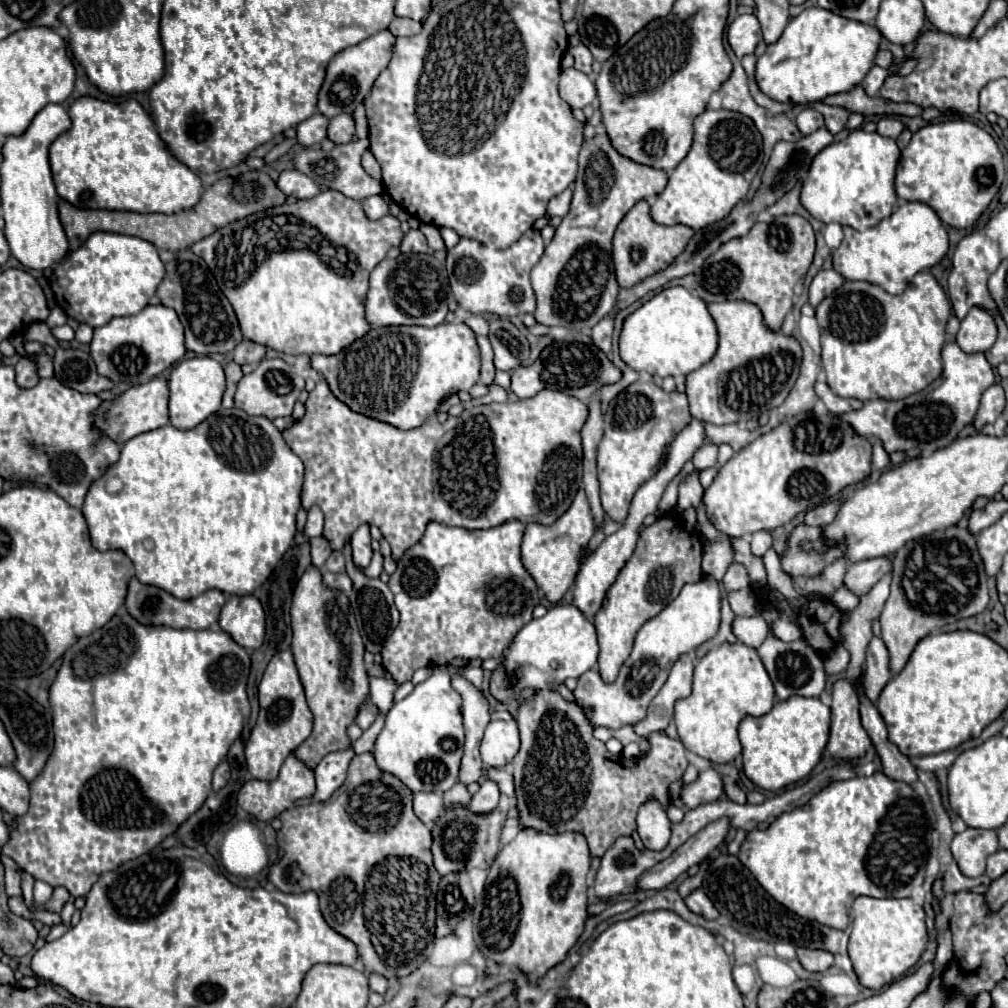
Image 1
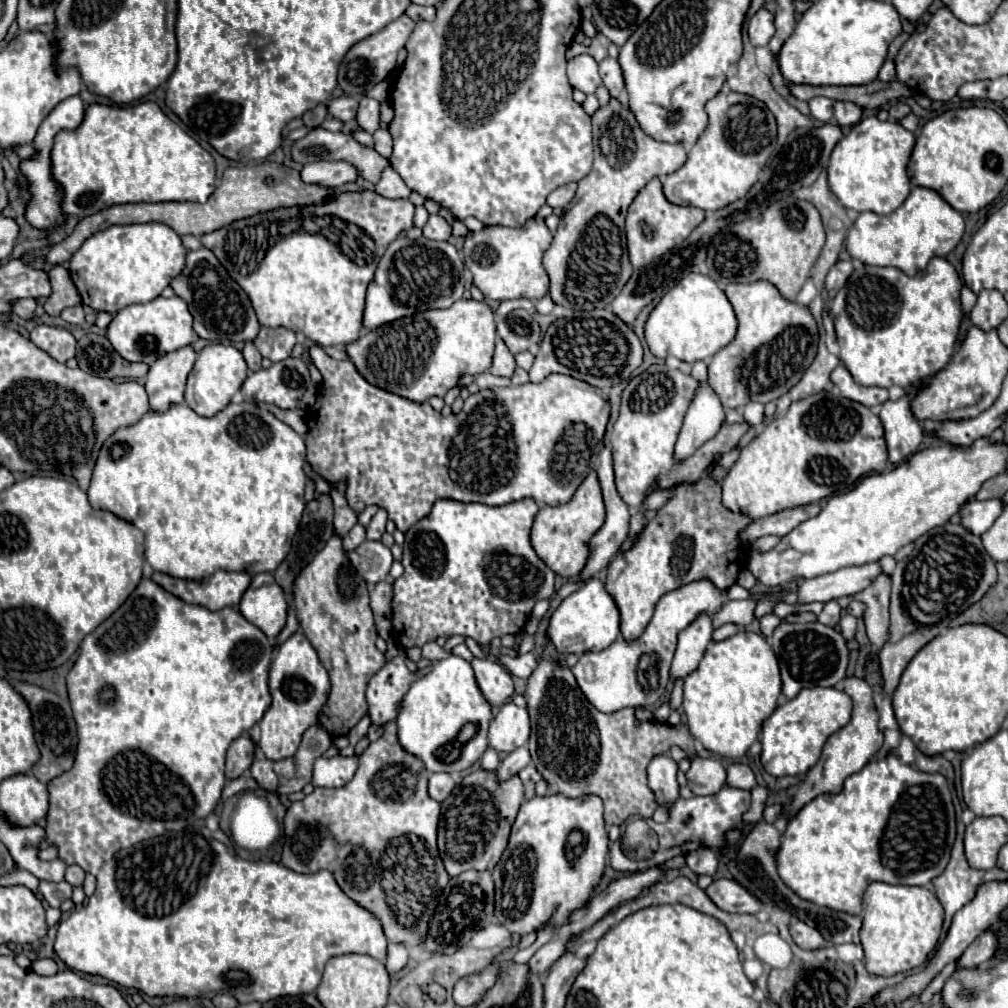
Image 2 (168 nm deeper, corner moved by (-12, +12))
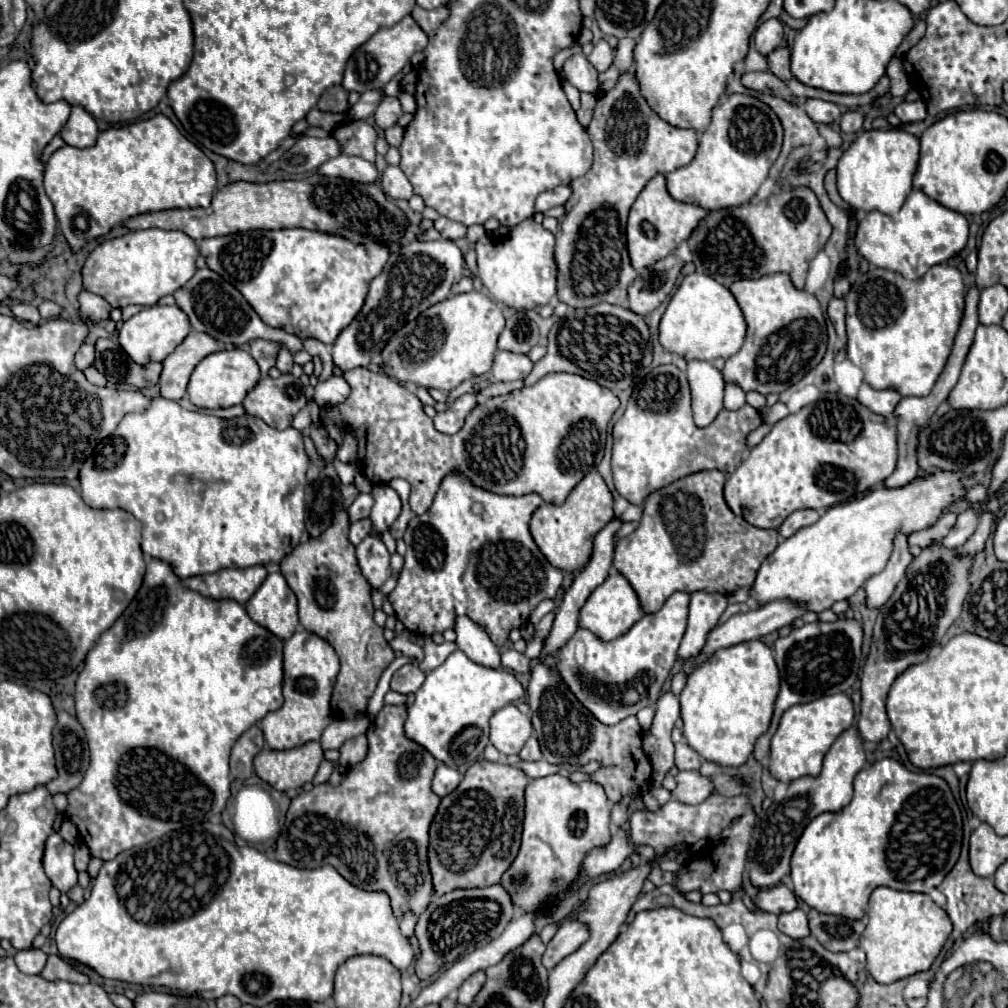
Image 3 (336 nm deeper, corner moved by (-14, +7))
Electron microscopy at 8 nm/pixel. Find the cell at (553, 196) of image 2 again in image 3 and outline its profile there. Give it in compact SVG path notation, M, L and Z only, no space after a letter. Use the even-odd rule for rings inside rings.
M566 185L556 187L556 189L552 189L552 191L546 191L546 193L542 193L542 195L536 199L536 211L546 213L546 211L552 209L552 207L566 205L566 201L570 199L570 195L572 195L572 191L570 191Z

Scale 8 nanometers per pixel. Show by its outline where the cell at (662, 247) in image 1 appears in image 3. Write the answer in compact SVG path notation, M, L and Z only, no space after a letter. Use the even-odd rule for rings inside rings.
M656 175L638 195L634 201L630 215L628 215L628 227L626 227L626 237L628 237L628 251L632 259L632 267L636 271L650 267L656 263L656 259L664 259L670 255L680 243L688 241L690 235L696 231L700 221L706 217L706 209L702 207L692 207L684 203L676 203L666 189L666 179L664 175Z

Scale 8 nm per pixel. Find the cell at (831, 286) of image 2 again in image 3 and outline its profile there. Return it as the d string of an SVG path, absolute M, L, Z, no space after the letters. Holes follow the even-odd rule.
M832 297L828 303L828 317L832 321L832 325L836 327L836 333L842 341L846 341L846 333L844 333L844 299L840 297Z

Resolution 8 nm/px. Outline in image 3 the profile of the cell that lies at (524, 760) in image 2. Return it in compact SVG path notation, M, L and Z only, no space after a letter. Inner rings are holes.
M530 737L528 743L522 747L520 759L522 759L522 761L540 761L540 759L542 759L540 745L538 745L538 739L536 739L536 737Z

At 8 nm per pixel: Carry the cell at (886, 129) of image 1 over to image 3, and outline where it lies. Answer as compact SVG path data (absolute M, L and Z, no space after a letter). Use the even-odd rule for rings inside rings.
M902 101L900 105L896 105L894 113L902 123L914 123L914 121L922 121L926 117L926 105L922 101L916 101L916 103Z

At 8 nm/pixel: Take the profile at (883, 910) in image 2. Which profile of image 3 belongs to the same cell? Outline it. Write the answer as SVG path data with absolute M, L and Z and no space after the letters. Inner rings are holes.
M876 887L870 895L870 921L860 937L868 961L866 969L878 983L892 983L908 975L928 971L952 933L952 923L942 907L926 893L906 893L890 887Z

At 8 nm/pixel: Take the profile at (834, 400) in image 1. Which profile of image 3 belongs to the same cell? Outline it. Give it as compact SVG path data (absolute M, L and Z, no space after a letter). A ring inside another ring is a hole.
M862 383L858 389L856 399L868 407L872 413L878 413L882 417L892 417L894 415L894 407L896 403L902 399L894 389L884 389L884 391L876 391L872 389L868 383Z

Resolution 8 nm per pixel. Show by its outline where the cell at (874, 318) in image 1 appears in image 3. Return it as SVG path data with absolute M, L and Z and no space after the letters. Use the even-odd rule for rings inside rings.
M940 263L928 269L922 279L910 281L904 279L900 273L884 271L884 269L870 269L866 277L862 277L860 285L854 285L846 295L846 355L848 359L864 371L864 381L876 389L894 389L902 397L908 395L928 395L932 391L938 375L942 373L954 337L960 327L962 311L964 311L964 283L962 275L956 267Z

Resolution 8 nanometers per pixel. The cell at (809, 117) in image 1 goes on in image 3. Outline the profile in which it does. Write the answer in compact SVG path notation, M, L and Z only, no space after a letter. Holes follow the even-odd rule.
M808 99L804 103L804 111L808 113L808 117L816 123L834 123L840 119L842 115L842 109L836 105L836 103L828 103L828 101L822 101L822 99Z

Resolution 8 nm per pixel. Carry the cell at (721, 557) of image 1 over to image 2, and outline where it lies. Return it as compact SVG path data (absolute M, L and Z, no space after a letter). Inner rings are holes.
M804 504L804 506L796 506L796 508L776 512L776 514L766 516L766 518L752 520L752 524L740 532L740 542L742 544L754 542L756 538L766 536L766 534L774 534L774 536L782 538L790 530L794 530L800 522L816 516L818 512L820 512L820 504Z

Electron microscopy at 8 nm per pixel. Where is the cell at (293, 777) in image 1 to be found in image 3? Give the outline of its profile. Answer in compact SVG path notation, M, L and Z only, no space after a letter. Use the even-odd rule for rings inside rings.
M310 741L288 751L264 749L254 759L254 771L262 781L278 791L300 789L304 783L314 779L322 759L324 753L320 741Z

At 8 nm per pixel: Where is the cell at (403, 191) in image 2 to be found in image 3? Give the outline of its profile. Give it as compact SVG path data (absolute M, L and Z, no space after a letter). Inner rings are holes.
M388 165L386 169L384 169L384 173L382 173L382 189L384 189L384 193L388 195L388 197L392 197L392 199L404 199L404 201L408 201L412 195L414 195L414 191L412 191L412 185L410 185L410 181L406 179L406 175L402 173L402 169L400 167L394 167L394 165Z

